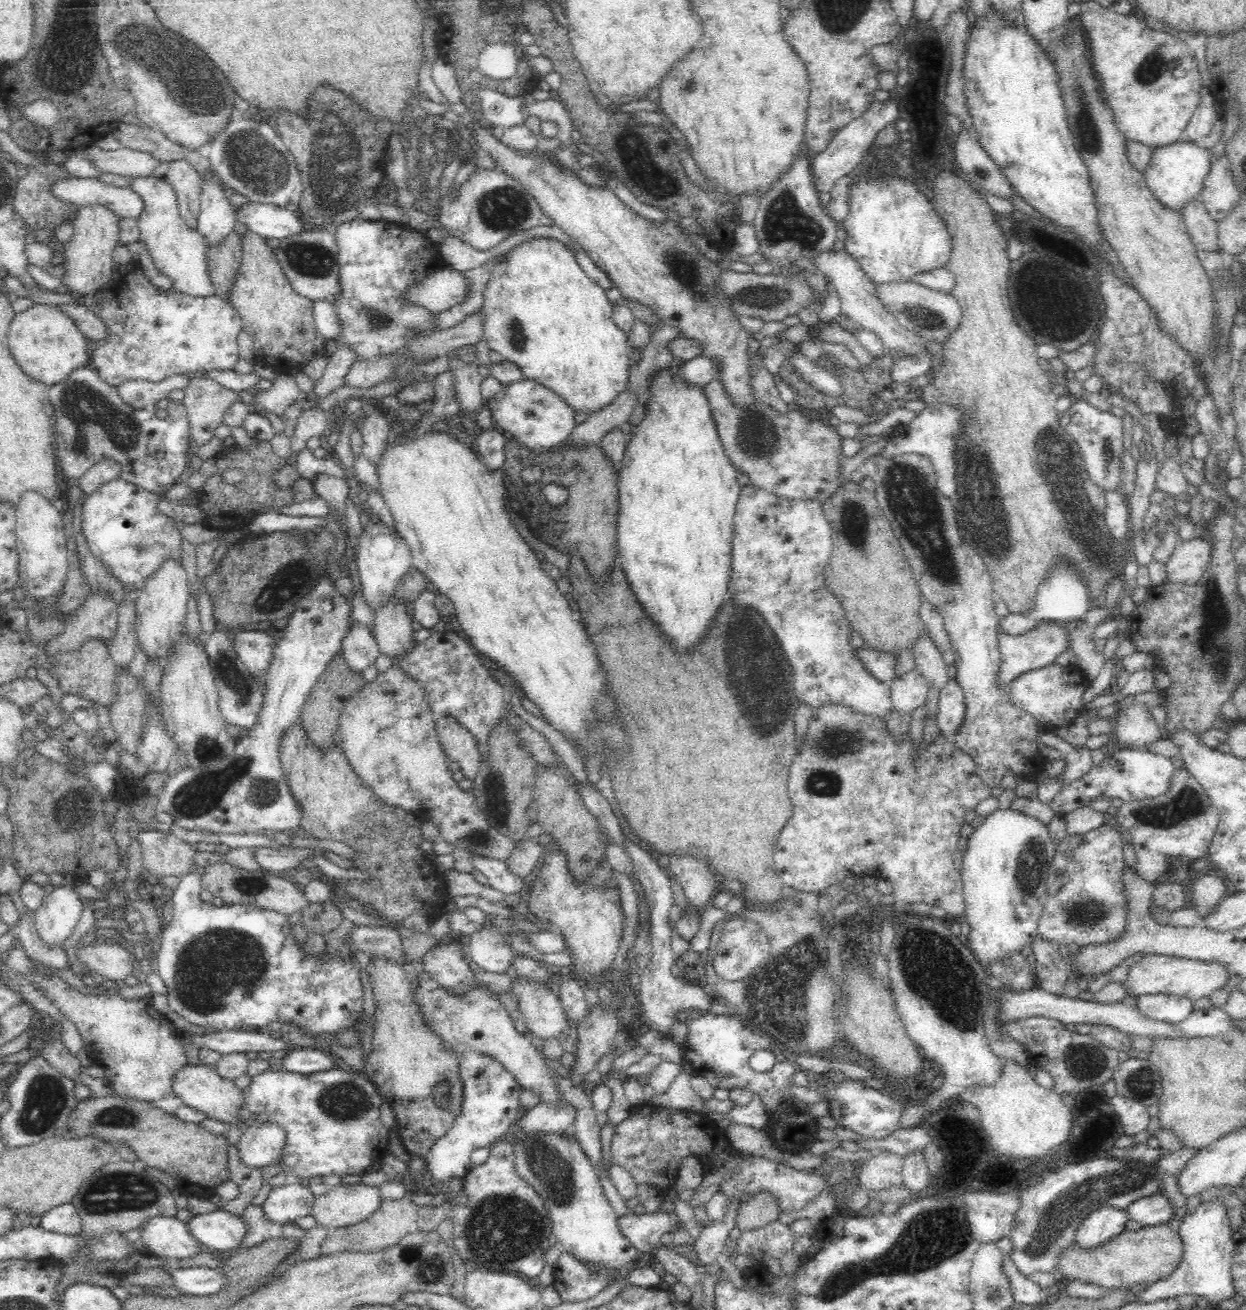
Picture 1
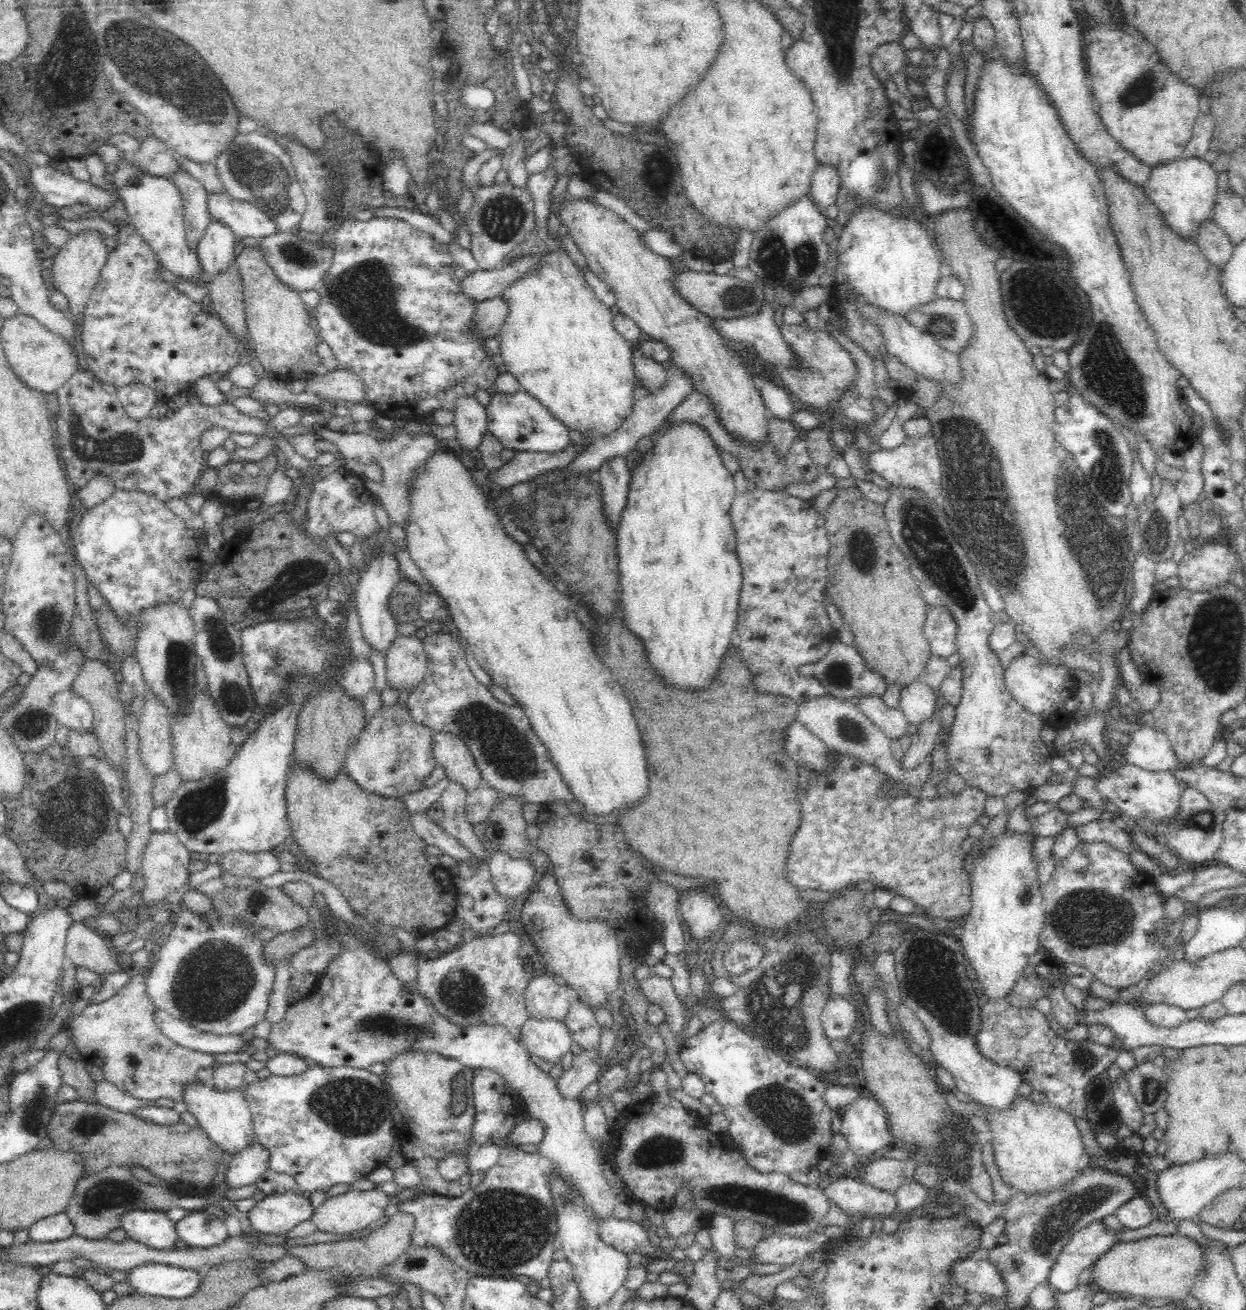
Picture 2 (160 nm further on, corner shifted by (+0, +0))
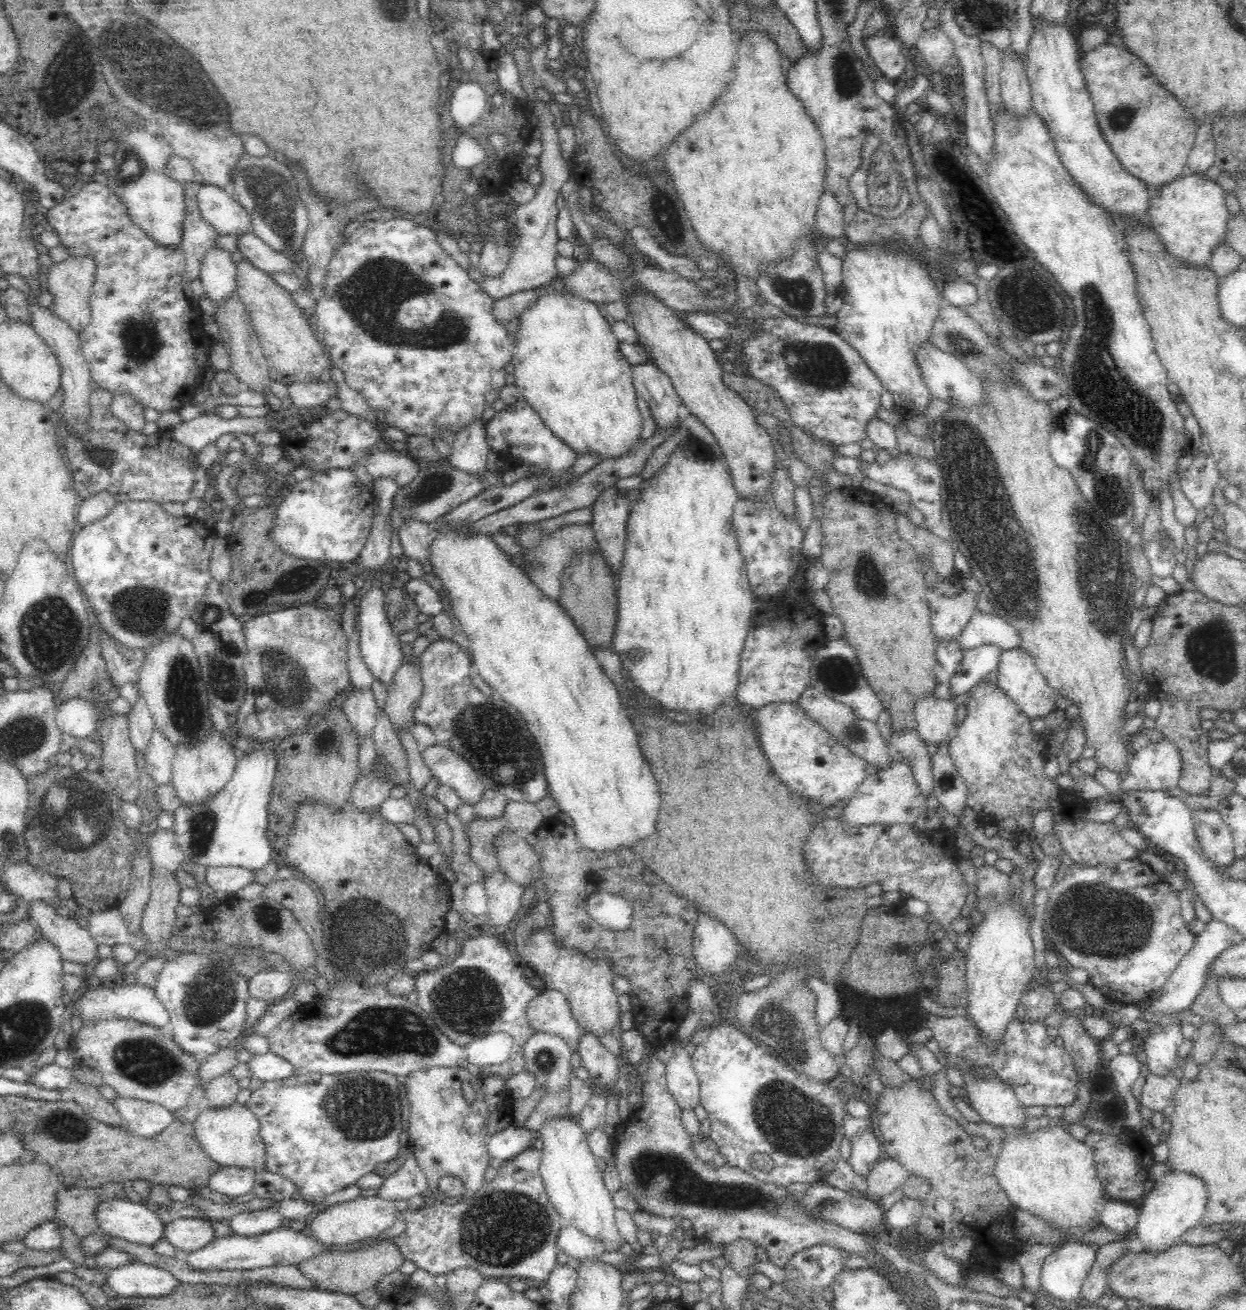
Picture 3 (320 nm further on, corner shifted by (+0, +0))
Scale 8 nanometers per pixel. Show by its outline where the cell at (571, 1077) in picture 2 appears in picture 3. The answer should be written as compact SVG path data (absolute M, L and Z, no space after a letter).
M560 1091L555 1095L544 1095L536 1108L524 1121L524 1127L538 1136L539 1130L552 1119L566 1117L570 1104L570 1091Z

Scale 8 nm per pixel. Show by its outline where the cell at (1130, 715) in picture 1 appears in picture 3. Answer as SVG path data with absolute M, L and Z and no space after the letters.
M1168 739L1151 742L1148 746L1133 753L1129 767L1122 776L1119 786L1122 793L1137 795L1138 791L1164 791L1169 792L1179 784L1182 770L1182 757L1178 747Z

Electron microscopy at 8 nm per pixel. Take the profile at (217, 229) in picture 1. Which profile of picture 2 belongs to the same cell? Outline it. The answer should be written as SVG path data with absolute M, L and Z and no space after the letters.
M211 219L196 252L198 263L204 276L208 276L208 281L213 281L216 275L221 275L236 262L235 241L236 236L228 226Z

